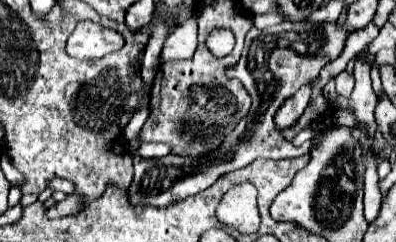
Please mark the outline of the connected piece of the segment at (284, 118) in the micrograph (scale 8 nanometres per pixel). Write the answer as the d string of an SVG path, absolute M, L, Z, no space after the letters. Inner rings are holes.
M319 77L313 79L311 83L305 83L291 99L287 99L287 101L279 107L279 111L275 113L275 123L277 123L279 129L283 129L283 127L287 127L287 125L293 125L293 123L303 115L303 109L307 107L309 97L311 97L313 89L317 87L317 83L319 83Z

